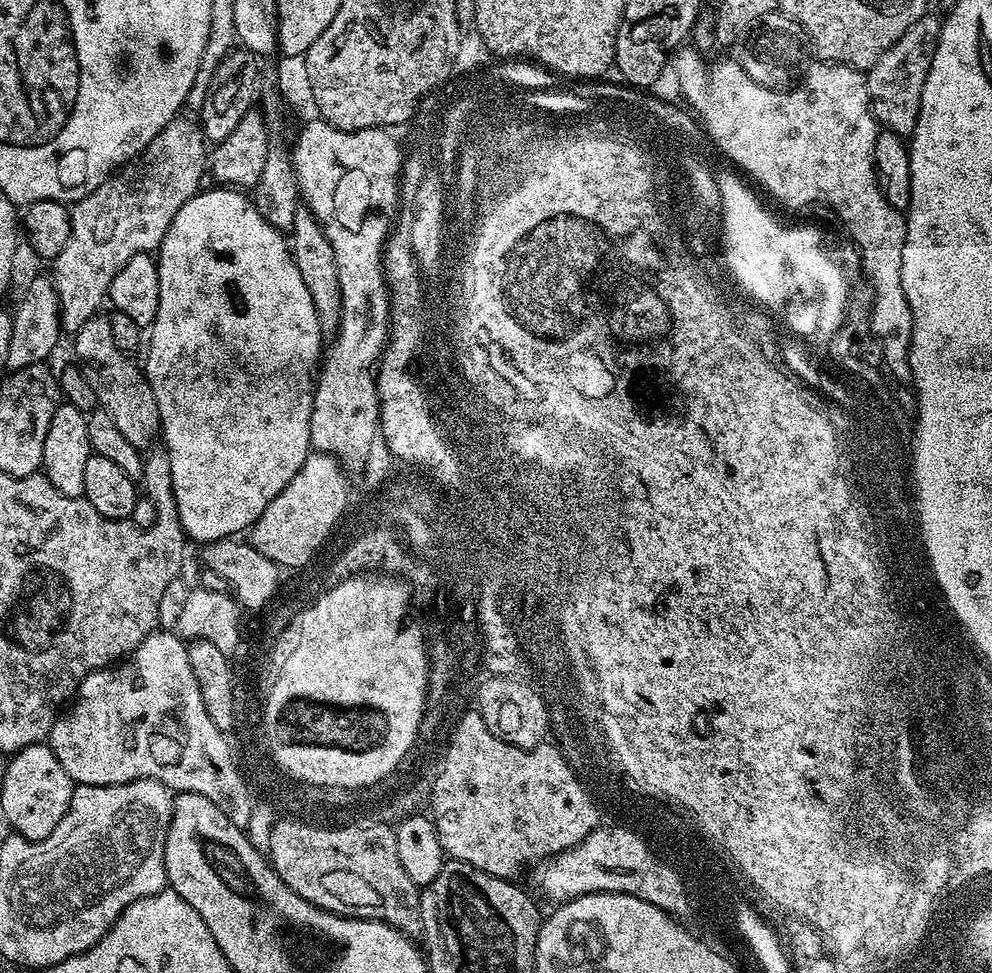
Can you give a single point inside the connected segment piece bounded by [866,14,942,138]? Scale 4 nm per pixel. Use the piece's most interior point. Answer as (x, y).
(895, 82)

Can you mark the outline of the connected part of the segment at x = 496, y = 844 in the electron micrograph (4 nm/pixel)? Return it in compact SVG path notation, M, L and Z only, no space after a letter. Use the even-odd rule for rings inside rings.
M468 710L463 713L459 717L459 719L456 720L452 732L452 741L448 744L448 749L445 750L444 756L442 752L442 759L439 761L438 764L438 771L436 774L436 781L432 783L432 791L430 793L430 805L432 804L432 812L430 811L430 819L432 821L432 825L436 828L436 833L438 834L438 838L440 839L440 845L444 847L444 855L445 857L454 859L454 860L461 860L462 862L466 862L470 866L474 866L478 870L482 870L486 874L490 874L491 876L502 876L505 878L516 878L516 875L519 874L520 871L523 870L524 864L529 864L529 866L535 865L537 862L543 862L553 856L557 856L560 852L565 852L568 848L573 848L576 844L580 844L582 841L584 841L588 835L590 835L591 832L596 831L598 825L601 823L599 813L593 812L593 803L591 795L586 793L585 791L581 791L580 784L577 783L576 780L573 779L575 772L570 767L570 765L567 762L567 758L565 758L560 751L560 749L556 746L553 746L551 743L548 745L548 742L541 743L539 746L529 750L526 748L519 748L518 746L514 746L513 744L507 744L506 742L502 742L502 738L498 738L495 736L495 734L490 731L490 729L486 726L486 722L483 720L482 717L480 717L479 711L476 710Z

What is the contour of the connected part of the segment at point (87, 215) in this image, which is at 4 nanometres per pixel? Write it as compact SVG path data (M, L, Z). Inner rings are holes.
M177 118L171 120L170 123L149 142L143 152L129 160L128 163L123 165L111 178L103 180L89 196L84 196L71 205L70 211L72 217L70 218L70 226L72 227L72 237L70 238L70 242L66 242L62 254L56 256L54 263L51 265L51 268L53 267L52 272L50 271L50 279L59 300L60 327L65 333L76 333L91 316L97 315L97 313L101 311L100 303L105 303L110 282L114 282L114 274L118 274L118 270L122 270L122 266L126 266L126 262L130 262L130 258L134 258L134 254L142 254L143 252L149 254L155 253L157 249L163 245L166 230L170 230L170 222L174 222L174 214L178 214L180 207L184 205L191 196L195 196L197 192L201 191L202 184L200 184L200 179L206 176L206 148L204 152L206 141L203 132L200 131L200 126L197 121L195 119L184 119L185 118Z

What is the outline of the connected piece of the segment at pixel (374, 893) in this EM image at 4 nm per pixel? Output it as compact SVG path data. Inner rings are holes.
M384 822L364 824L353 831L318 832L311 828L301 828L299 824L280 824L266 856L272 868L306 902L318 906L336 916L351 916L353 920L382 920L391 928L397 928L409 938L416 938L424 931L420 913L420 888L402 870L398 862L398 842L395 827Z

